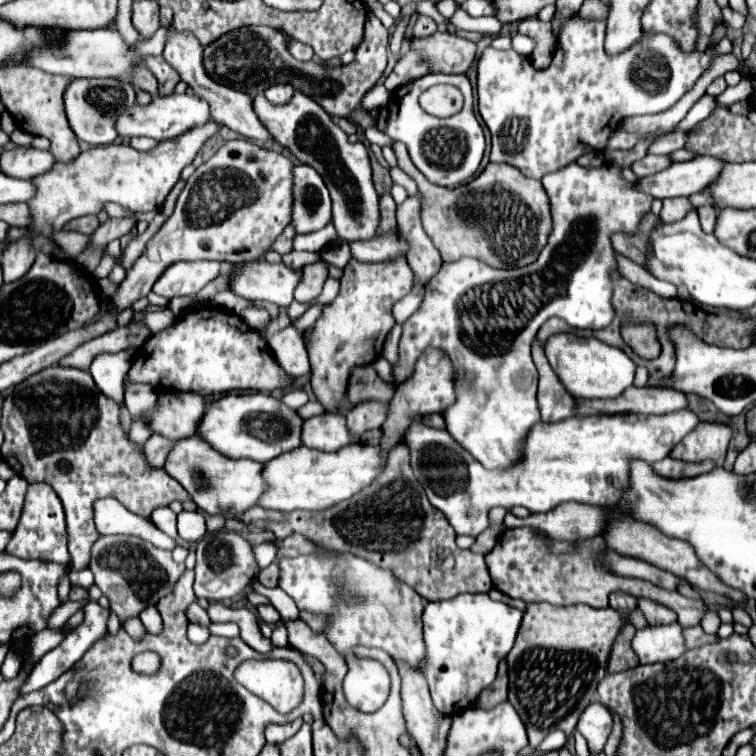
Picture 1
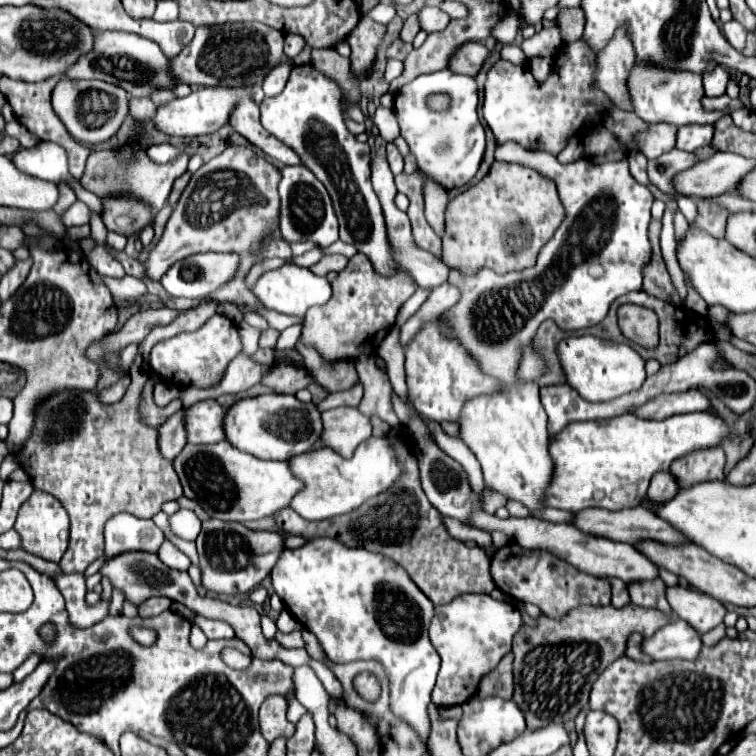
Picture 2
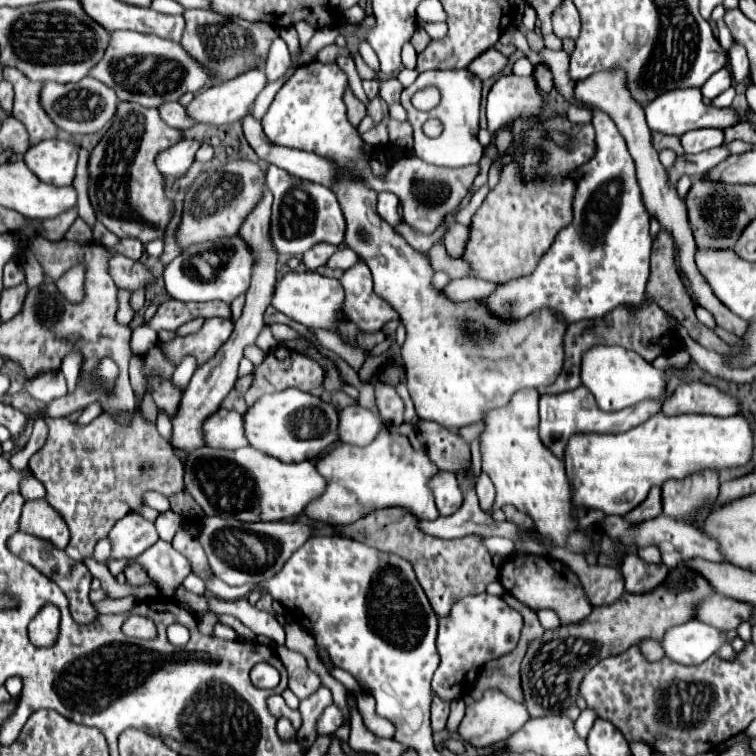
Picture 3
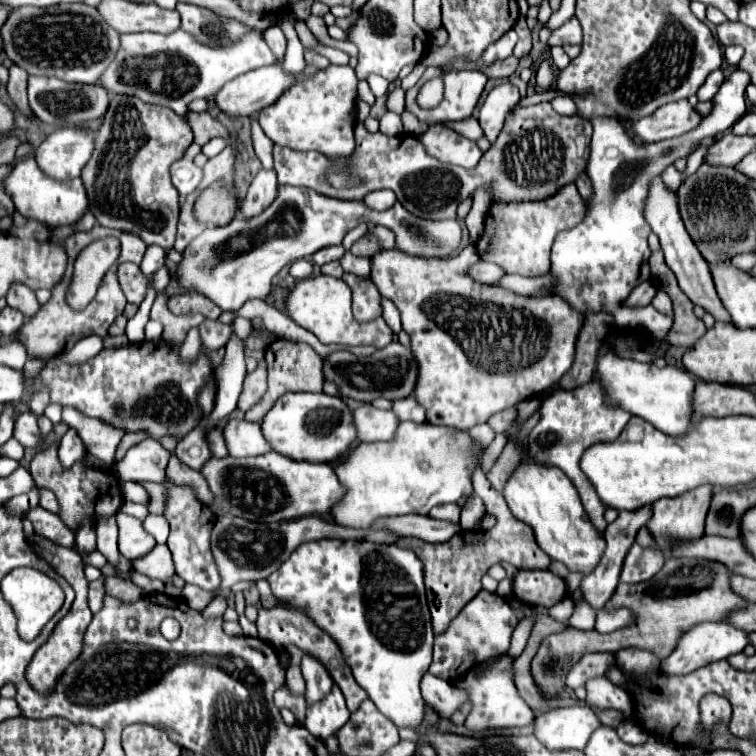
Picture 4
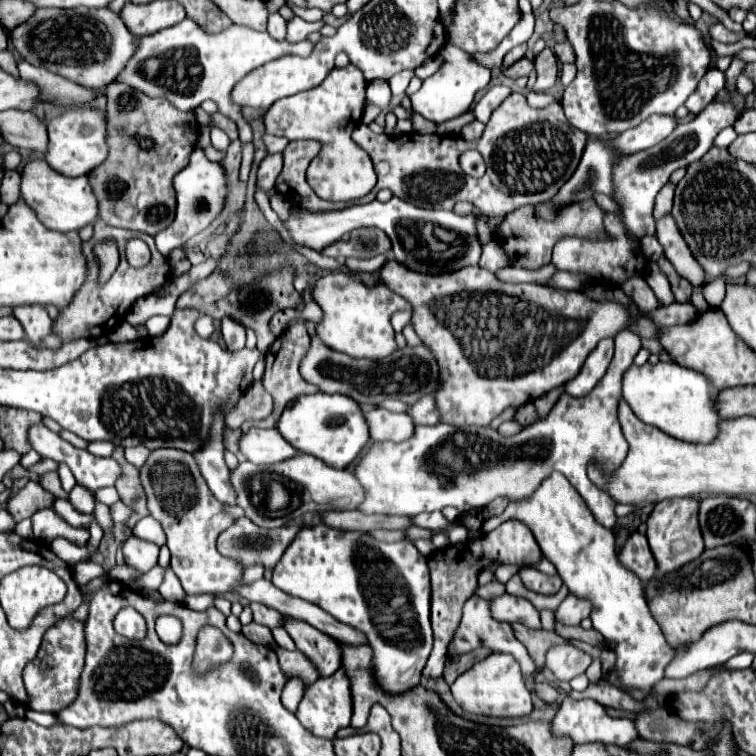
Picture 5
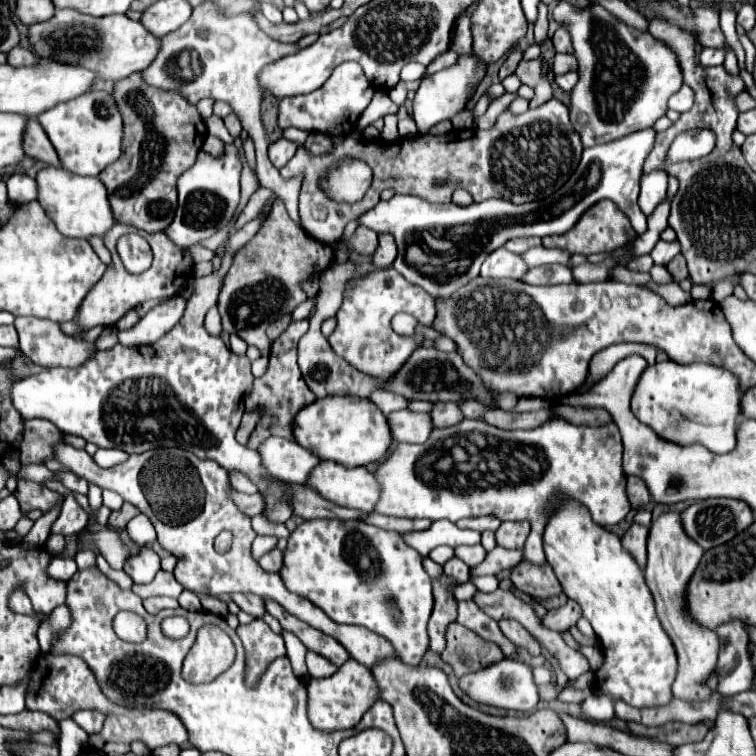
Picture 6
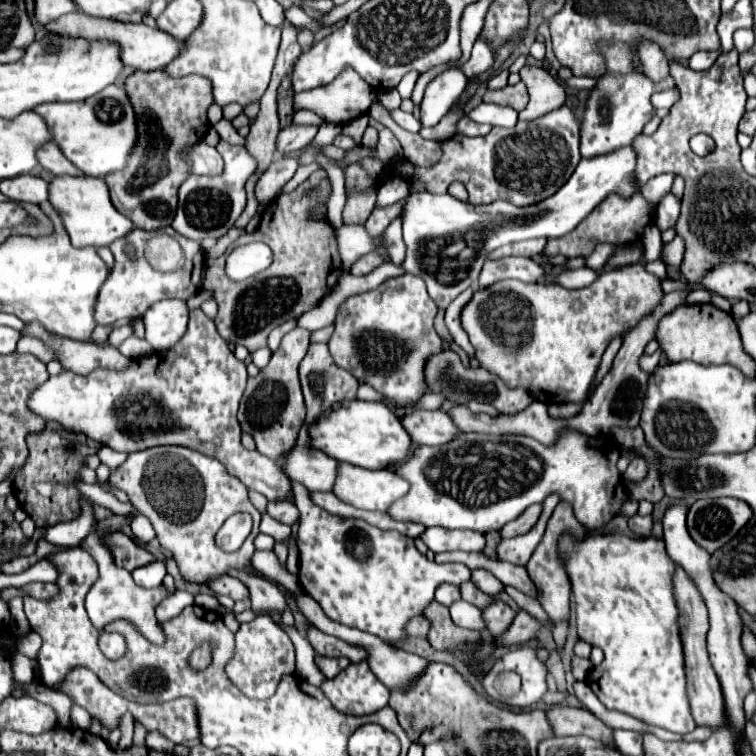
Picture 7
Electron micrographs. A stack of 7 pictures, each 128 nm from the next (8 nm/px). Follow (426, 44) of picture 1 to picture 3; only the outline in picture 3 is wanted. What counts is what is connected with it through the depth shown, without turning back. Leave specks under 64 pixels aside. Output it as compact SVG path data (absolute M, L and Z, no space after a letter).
M490 48L488 52L484 52L484 56L478 56L476 62L468 66L468 70L476 74L480 80L486 80L486 78L500 74L506 68L506 64L508 64L508 58L496 48Z

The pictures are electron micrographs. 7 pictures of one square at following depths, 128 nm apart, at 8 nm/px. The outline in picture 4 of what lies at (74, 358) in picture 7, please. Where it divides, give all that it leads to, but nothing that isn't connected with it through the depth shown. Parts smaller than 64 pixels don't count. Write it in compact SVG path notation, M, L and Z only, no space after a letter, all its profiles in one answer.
M14 284L12 292L8 292L8 296L6 296L6 302L10 308L20 310L26 320L36 316L36 312L40 310L40 304L38 304L34 292L30 288L24 288L24 284Z

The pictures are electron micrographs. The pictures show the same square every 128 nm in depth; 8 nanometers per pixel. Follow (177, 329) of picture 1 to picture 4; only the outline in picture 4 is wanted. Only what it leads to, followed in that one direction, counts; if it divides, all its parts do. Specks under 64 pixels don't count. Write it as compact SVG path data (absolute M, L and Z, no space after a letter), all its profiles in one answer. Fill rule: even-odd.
M206 320L204 324L200 324L200 336L206 350L218 350L228 342L230 334L232 334L230 324L220 324L216 320ZM69 428L62 437L58 448L58 456L62 466L69 469L82 454L86 452L82 439L73 428Z

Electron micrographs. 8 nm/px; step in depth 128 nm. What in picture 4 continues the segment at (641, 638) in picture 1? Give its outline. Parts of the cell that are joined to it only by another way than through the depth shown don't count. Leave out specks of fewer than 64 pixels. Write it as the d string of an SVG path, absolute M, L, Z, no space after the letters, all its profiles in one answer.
M720 622L720 624L696 624L696 628L692 628L692 632L684 634L684 640L680 640L680 644L676 646L676 652L672 652L672 656L662 660L660 672L664 674L672 674L672 676L680 676L680 674L690 674L710 662L716 660L724 660L732 654L740 654L744 652L744 648L750 644L748 632L728 624L728 622Z

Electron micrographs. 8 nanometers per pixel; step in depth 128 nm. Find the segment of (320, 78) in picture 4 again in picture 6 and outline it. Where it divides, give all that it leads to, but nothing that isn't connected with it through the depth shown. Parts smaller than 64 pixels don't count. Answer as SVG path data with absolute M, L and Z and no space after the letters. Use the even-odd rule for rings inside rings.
M342 62L332 72L332 76L326 80L326 84L322 88L318 88L316 92L284 98L280 102L278 124L280 124L280 128L296 126L296 128L312 130L312 132L322 132L328 136L346 136L356 128L358 118L370 104L372 96L374 96L374 88L372 88L372 84L368 88L368 80L366 80L360 64ZM346 160L338 170L332 170L332 176L328 176L328 180L322 186L336 200L356 202L360 200L360 196L364 196L364 190L368 190L370 180L370 168L364 162Z

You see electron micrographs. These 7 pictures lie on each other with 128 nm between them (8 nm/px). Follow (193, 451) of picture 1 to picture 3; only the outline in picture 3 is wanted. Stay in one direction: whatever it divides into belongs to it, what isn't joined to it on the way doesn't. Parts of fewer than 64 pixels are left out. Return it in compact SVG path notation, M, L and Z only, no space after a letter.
M198 448L196 452L190 452L188 454L188 462L184 462L184 486L186 486L186 492L192 494L192 498L196 500L196 504L204 510L206 516L232 516L236 520L242 520L242 522L260 522L260 520L284 520L284 518L294 518L294 516L300 516L304 512L304 508L314 502L316 498L320 498L324 492L326 492L326 478L316 470L314 462L298 462L298 464L286 464L274 456L268 456L264 452L258 452L254 448L240 448L240 452L220 452L216 448Z

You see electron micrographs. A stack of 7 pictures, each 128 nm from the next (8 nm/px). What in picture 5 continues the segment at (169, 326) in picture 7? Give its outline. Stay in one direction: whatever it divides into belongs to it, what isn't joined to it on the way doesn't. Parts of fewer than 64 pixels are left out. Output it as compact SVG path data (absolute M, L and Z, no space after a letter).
M120 322L110 334L108 334L108 340L110 342L132 342L132 340L138 340L140 334L134 326L130 326L128 322Z

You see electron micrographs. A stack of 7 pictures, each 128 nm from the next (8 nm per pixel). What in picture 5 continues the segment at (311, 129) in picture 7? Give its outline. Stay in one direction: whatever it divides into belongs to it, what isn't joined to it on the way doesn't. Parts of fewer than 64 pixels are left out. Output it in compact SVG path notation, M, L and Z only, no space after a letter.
M270 154L266 156L262 162L260 162L260 168L258 168L258 186L268 192L270 188L274 188L274 182L282 170L282 154Z

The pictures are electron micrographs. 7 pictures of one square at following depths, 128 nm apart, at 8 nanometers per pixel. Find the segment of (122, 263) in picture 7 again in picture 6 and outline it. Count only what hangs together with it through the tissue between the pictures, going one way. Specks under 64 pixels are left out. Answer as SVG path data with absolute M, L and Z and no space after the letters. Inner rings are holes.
M116 224L116 228L112 228L112 232L108 232L108 236L104 236L104 244L108 246L108 250L112 252L112 264L106 268L104 276L100 278L98 284L94 284L92 292L88 292L88 296L84 298L84 306L80 306L80 320L78 324L84 328L94 328L94 326L114 326L128 310L148 302L148 300L160 300L160 298L172 298L176 294L180 294L180 290L186 286L188 278L190 278L190 264L192 256L188 252L188 248L176 246L164 232L154 232L148 234L144 230L138 230L134 226L128 224ZM128 232L136 232L142 238L148 240L150 248L152 248L152 256L154 262L152 266L142 272L142 274L130 274L122 262L120 256L116 252L116 242L120 236L128 234Z

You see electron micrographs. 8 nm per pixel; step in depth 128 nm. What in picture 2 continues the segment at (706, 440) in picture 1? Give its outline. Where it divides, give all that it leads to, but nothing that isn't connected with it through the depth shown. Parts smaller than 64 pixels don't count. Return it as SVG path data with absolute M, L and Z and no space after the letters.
M716 448L712 452L694 452L692 456L684 456L684 460L672 464L670 472L680 484L680 490L702 482L724 480L724 450Z

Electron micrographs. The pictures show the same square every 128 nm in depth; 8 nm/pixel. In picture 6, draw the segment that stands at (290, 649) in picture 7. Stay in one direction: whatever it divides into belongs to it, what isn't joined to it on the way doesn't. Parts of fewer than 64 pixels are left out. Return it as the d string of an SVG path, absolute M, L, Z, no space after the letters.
M260 618L250 624L240 624L236 628L236 634L242 638L246 650L246 684L248 688L254 688L266 668L276 658L286 656L284 640Z

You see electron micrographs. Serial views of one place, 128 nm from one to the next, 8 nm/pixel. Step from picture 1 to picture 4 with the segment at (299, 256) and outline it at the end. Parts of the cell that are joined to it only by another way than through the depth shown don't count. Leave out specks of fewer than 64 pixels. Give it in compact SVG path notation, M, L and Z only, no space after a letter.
M328 246L328 248L318 250L318 252L312 256L312 262L318 264L318 266L322 266L322 264L326 264L326 262L330 262L330 260L340 260L344 254L346 254L344 246Z

